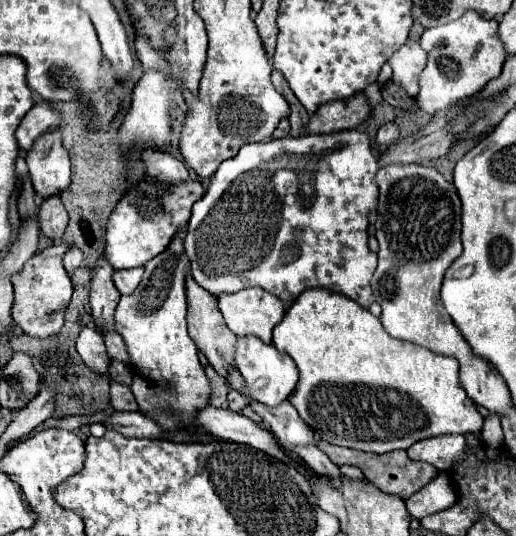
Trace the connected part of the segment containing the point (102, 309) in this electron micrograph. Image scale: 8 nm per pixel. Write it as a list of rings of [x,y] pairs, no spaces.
[[[101,256],[97,262],[97,268],[93,270],[93,282],[91,282],[91,312],[95,324],[103,332],[115,330],[115,306],[119,302],[121,294],[117,292],[113,284],[113,268],[105,264],[105,258]]]

